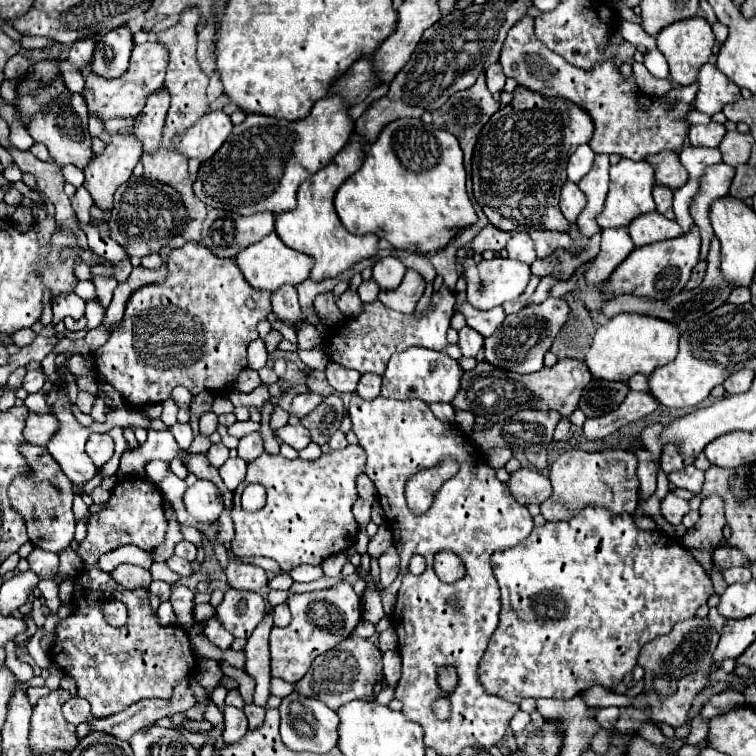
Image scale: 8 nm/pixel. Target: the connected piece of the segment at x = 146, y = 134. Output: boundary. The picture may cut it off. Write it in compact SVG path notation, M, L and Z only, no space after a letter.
M155 91L149 95L145 109L135 119L135 135L143 145L143 153L157 153L161 147L161 129L169 109L169 93Z

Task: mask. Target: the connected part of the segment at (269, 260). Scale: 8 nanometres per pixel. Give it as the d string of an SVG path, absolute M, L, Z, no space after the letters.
M275 233L267 235L263 241L253 243L251 247L245 247L243 251L239 251L237 255L237 265L245 277L245 281L255 287L255 289L267 289L267 291L275 291L281 285L289 283L289 285L299 285L301 281L305 281L313 269L313 257L299 253L291 247L287 247Z

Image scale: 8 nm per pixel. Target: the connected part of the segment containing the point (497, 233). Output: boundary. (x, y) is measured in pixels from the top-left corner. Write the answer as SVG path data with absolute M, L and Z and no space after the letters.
M487 225L471 243L471 249L475 253L483 253L483 251L495 251L499 253L501 249L505 249L505 243L511 239L513 233L505 233L501 229L495 229L493 225Z

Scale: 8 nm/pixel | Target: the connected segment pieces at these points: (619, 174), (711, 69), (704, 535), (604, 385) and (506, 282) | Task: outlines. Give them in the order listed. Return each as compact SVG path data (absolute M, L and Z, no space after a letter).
M621 159L617 165L611 165L611 183L609 183L609 193L605 201L603 213L597 217L597 223L607 229L607 227L627 227L635 217L655 211L655 201L653 201L653 185L655 185L655 171L647 161L631 161L631 159Z
M703 65L697 77L699 93L695 97L695 109L707 115L715 115L727 103L735 103L741 97L741 89L727 79L715 65Z
M711 495L703 499L701 503L701 519L693 529L689 529L683 537L681 543L687 549L699 549L713 553L721 541L723 541L723 527L725 527L725 517L723 517L723 501L719 495Z
M591 379L581 395L579 409L585 413L585 417L601 417L617 409L627 397L627 393L629 387L625 383Z
M495 257L491 261L475 261L475 259L463 259L463 275L465 275L465 281L467 281L467 301L477 307L477 309L493 309L497 305L503 305L505 301L513 301L517 299L529 279L531 279L531 269L529 265L525 263L517 263L513 259L501 259L501 257Z

